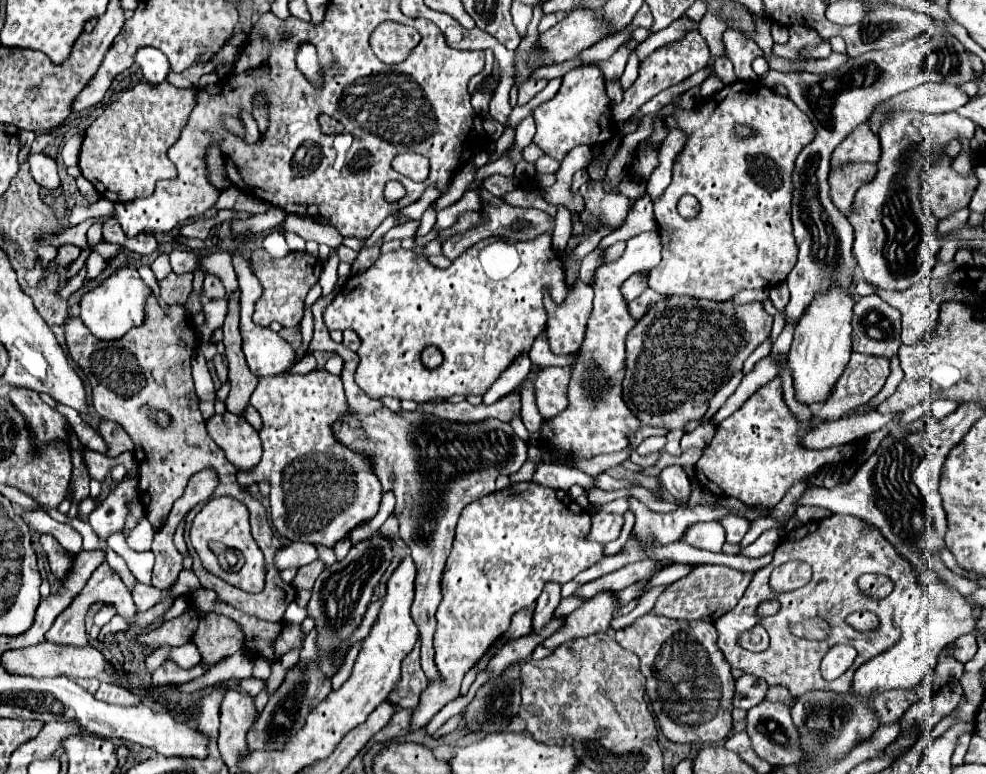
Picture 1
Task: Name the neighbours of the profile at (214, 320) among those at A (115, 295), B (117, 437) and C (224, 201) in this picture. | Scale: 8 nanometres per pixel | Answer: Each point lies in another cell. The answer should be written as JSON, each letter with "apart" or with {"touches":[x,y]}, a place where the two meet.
{"A":"apart","B":"apart","C":"apart"}

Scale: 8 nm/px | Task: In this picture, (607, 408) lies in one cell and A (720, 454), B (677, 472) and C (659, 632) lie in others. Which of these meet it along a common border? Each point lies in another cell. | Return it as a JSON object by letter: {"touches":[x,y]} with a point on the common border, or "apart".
{"A":"apart","B":"apart","C":"apart"}

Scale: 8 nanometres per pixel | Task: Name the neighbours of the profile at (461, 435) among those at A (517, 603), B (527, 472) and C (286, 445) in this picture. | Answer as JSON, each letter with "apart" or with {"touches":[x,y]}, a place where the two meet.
{"A":{"touches":[441,582]},"B":{"touches":[519,470]},"C":{"touches":[347,446]}}

